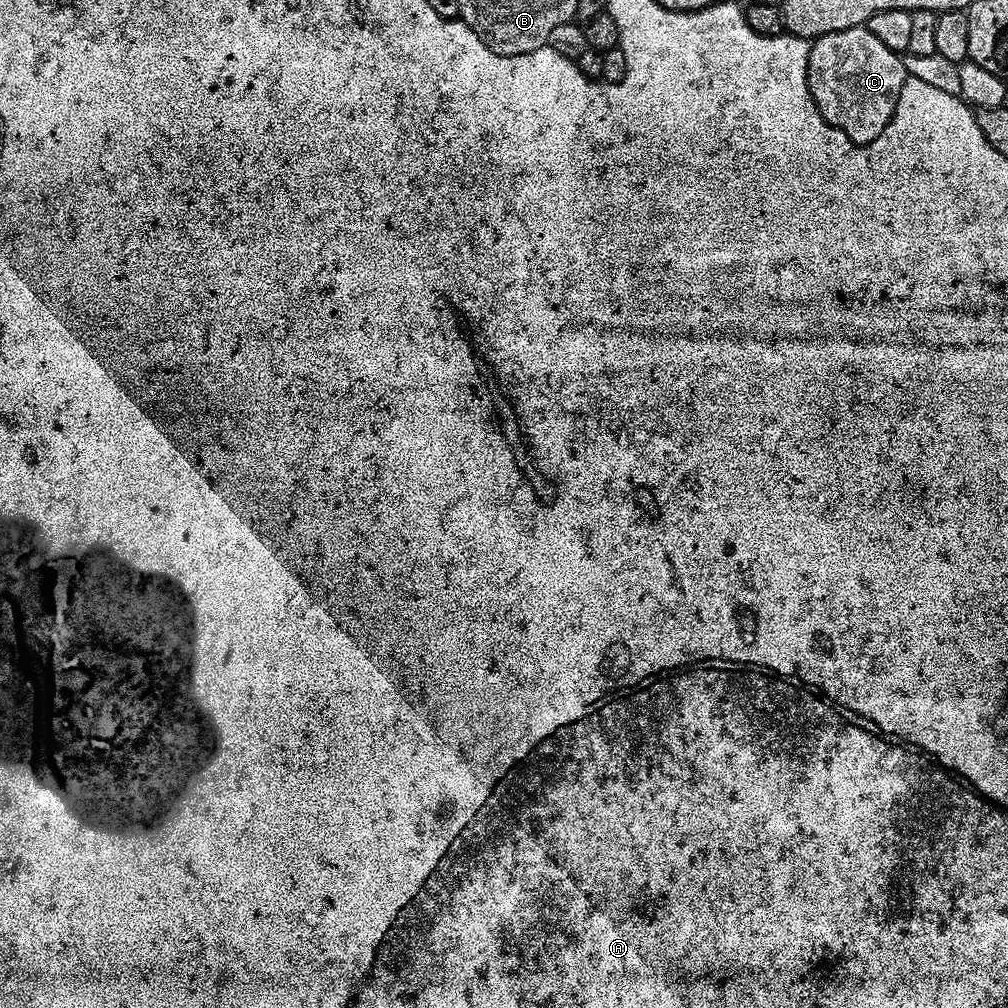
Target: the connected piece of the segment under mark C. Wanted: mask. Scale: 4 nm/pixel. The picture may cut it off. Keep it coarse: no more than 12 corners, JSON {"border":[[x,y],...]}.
{"border":[[867,26],[822,36],[810,94],[850,142],[890,126],[910,79]]}

